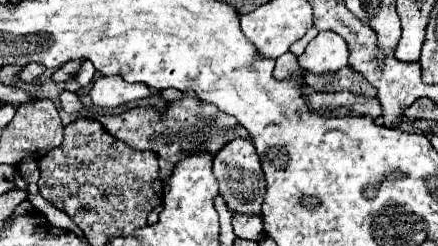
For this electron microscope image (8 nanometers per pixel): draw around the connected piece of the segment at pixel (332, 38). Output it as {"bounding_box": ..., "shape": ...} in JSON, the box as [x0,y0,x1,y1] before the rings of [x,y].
{"bounding_box":[298,31,347,75],"shape":[[[319,31],[319,35],[307,45],[305,53],[298,56],[303,71],[317,75],[343,69],[347,63],[347,43],[333,31]]]}

